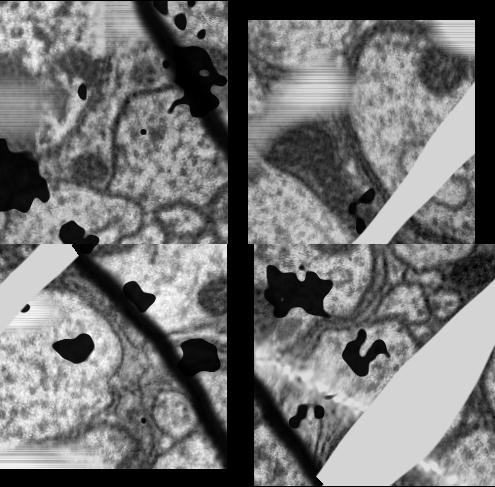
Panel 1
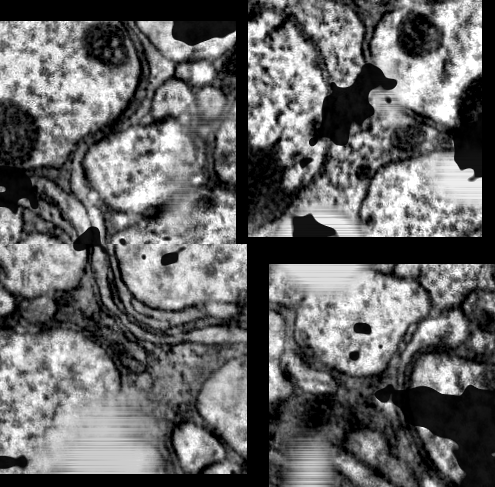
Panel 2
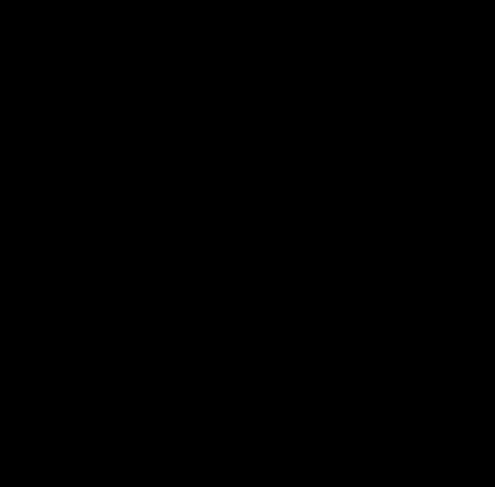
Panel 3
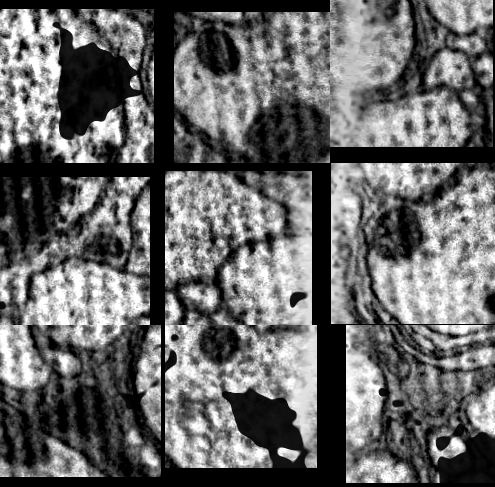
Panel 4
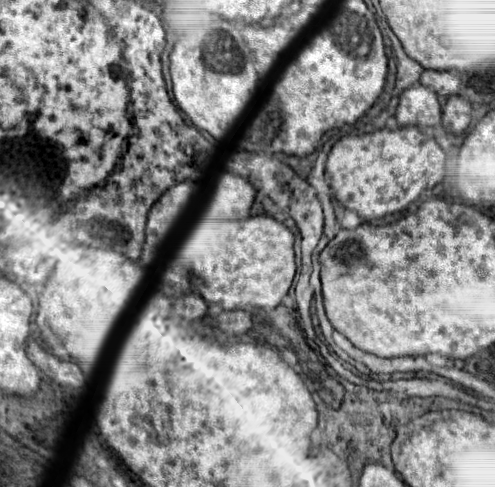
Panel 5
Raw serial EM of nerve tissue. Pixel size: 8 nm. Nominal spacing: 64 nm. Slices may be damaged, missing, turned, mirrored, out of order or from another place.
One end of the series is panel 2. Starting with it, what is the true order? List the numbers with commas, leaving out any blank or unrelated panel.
2, 5, 4, 1

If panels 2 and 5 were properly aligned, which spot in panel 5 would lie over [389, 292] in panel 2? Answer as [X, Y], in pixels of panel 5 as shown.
[128, 280]

